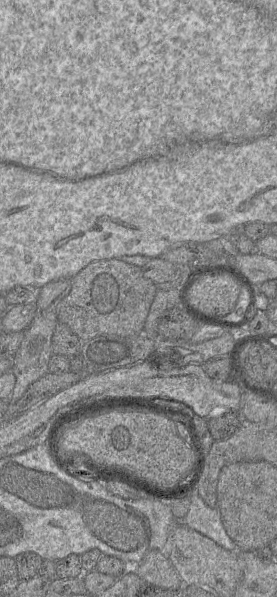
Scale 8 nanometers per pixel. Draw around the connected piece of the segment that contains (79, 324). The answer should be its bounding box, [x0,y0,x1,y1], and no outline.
[57,259,157,341]

